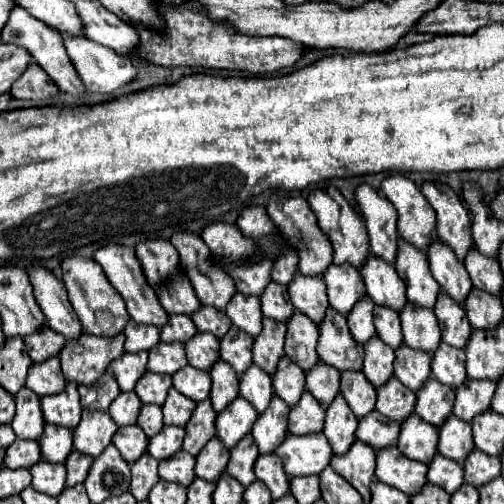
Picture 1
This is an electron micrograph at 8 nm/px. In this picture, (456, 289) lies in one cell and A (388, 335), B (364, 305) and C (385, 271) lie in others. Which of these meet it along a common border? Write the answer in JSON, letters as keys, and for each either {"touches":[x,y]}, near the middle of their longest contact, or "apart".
{"A":"apart","B":"apart","C":"apart"}

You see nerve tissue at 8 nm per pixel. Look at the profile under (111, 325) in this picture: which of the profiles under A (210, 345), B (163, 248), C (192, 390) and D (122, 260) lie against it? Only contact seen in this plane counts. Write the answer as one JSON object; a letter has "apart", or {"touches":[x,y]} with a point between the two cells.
{"A":"apart","B":"apart","C":"apart","D":{"touches":[110,282]}}

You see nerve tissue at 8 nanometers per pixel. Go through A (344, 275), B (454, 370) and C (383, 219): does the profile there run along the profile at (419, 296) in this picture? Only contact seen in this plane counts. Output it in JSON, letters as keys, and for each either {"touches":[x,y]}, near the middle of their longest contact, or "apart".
{"A":"apart","B":"apart","C":{"touches":[396,250]}}

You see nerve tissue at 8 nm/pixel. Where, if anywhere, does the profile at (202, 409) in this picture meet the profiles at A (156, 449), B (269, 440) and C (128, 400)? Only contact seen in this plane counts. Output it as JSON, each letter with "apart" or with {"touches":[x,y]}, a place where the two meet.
{"A":{"touches":[183,438]},"B":"apart","C":"apart"}

